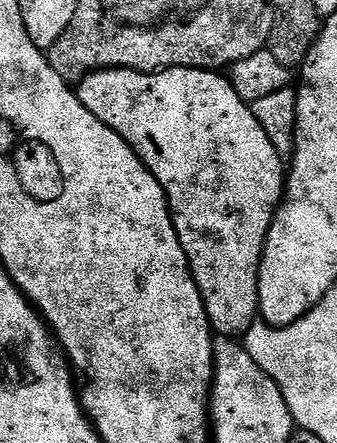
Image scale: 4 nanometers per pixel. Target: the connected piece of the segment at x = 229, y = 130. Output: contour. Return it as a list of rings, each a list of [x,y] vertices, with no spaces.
[[[99,69],[88,73],[86,77],[77,82],[76,92],[80,103],[100,119],[100,123],[107,125],[124,143],[132,147],[135,155],[146,164],[146,170],[162,184],[166,192],[166,203],[174,219],[174,226],[178,232],[180,243],[184,247],[184,255],[190,264],[194,281],[202,292],[202,302],[210,320],[213,332],[226,339],[241,338],[254,324],[259,316],[258,312],[258,265],[262,261],[262,249],[266,245],[266,236],[278,209],[278,202],[284,196],[284,157],[280,154],[279,146],[274,144],[274,138],[268,130],[260,127],[253,108],[243,101],[242,96],[236,92],[234,85],[221,72],[208,69],[164,69],[153,73],[138,73],[135,69]]]

